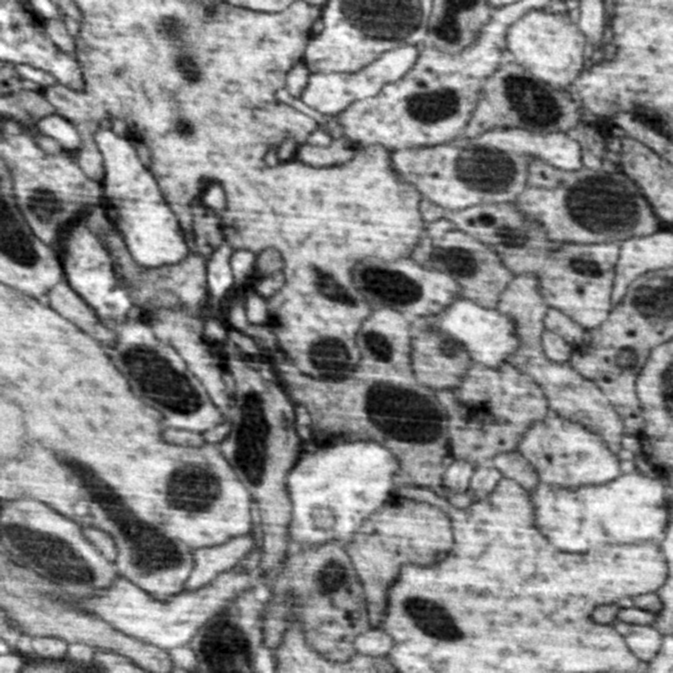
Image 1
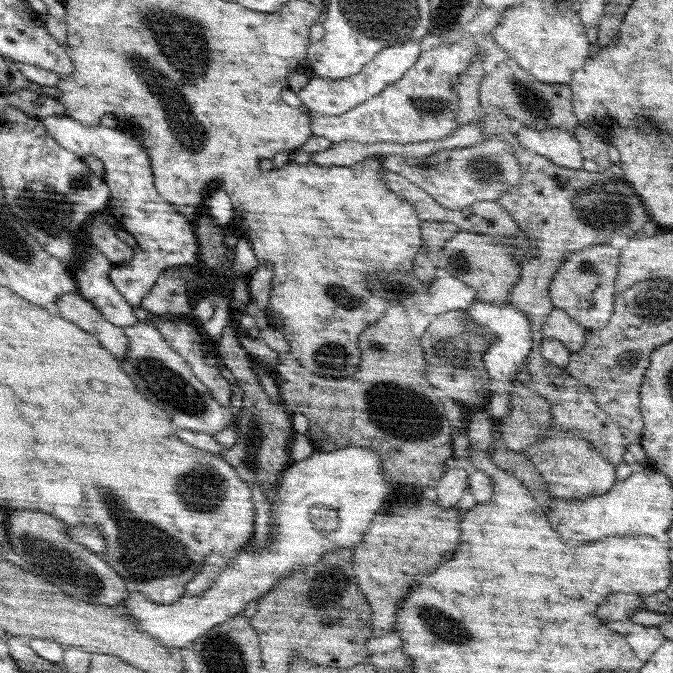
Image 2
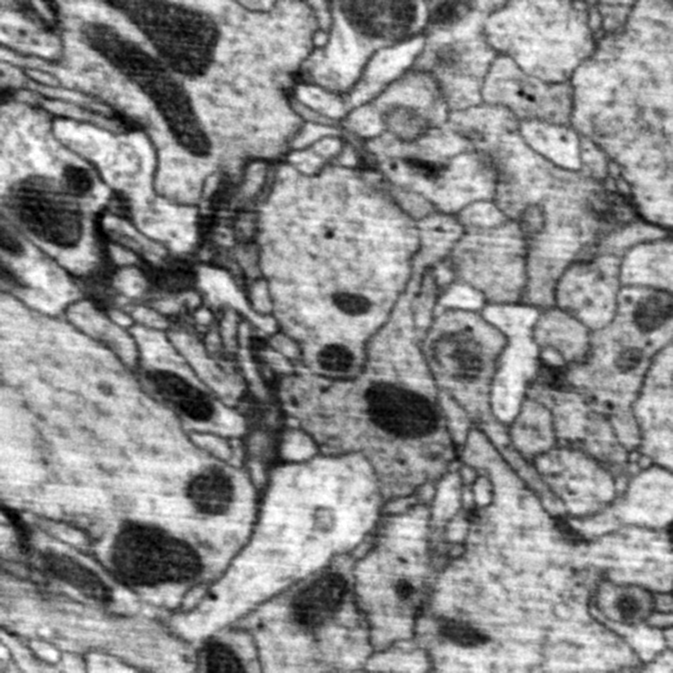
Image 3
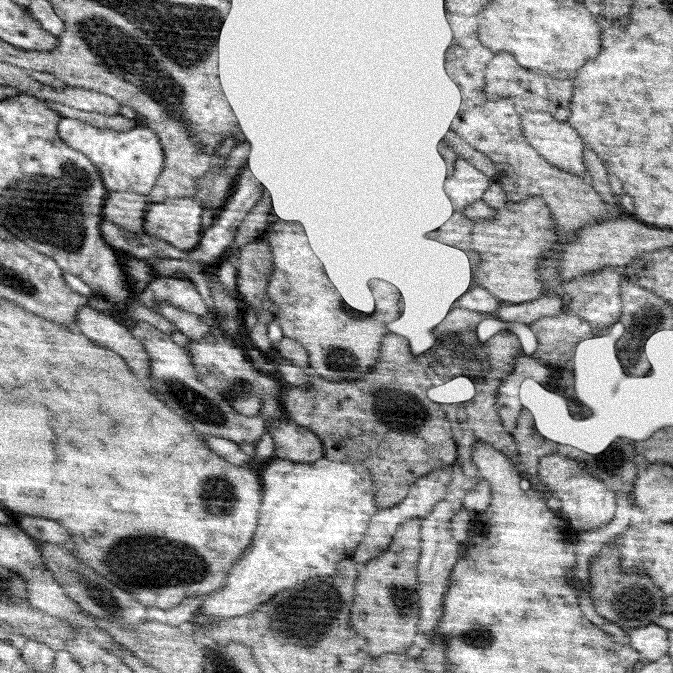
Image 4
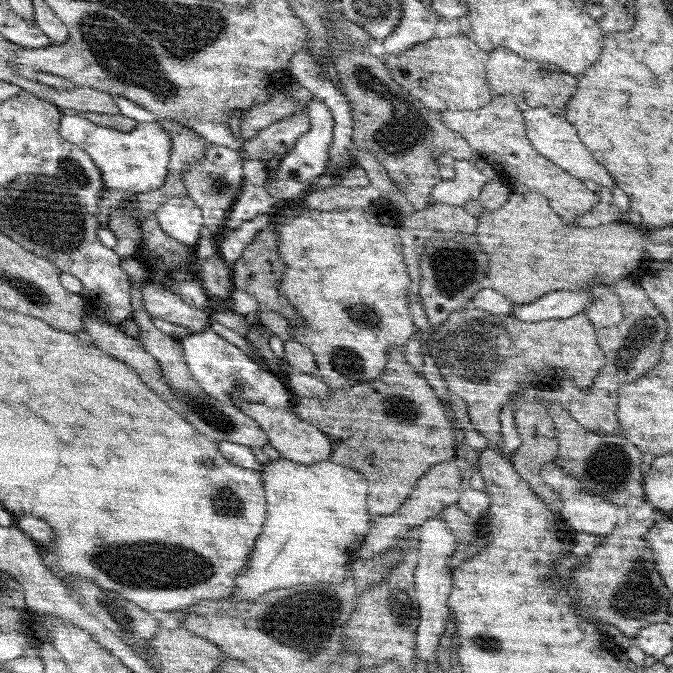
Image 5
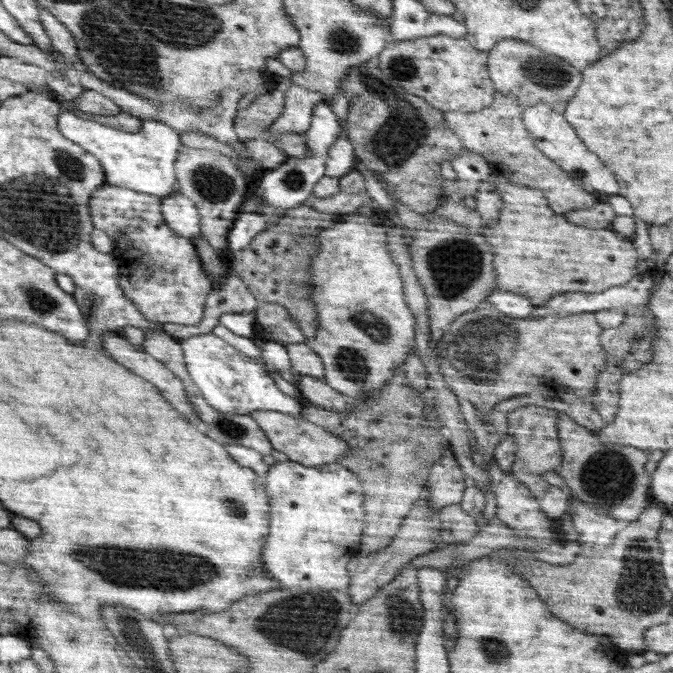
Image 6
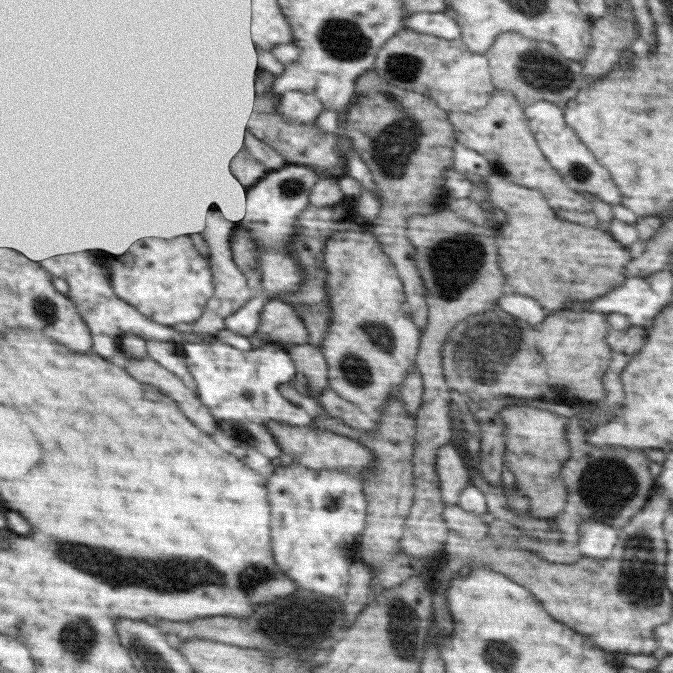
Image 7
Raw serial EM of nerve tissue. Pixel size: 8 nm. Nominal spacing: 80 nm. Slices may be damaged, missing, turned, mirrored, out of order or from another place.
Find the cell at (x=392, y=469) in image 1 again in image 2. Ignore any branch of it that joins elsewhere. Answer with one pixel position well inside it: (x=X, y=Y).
(x=352, y=482)

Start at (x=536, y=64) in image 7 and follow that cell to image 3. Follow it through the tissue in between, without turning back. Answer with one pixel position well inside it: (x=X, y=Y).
(x=506, y=82)

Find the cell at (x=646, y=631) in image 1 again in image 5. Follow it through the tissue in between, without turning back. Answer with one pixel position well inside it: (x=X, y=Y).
(x=657, y=640)

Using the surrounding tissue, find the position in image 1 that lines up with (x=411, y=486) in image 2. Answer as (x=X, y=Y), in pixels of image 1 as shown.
(x=411, y=486)

